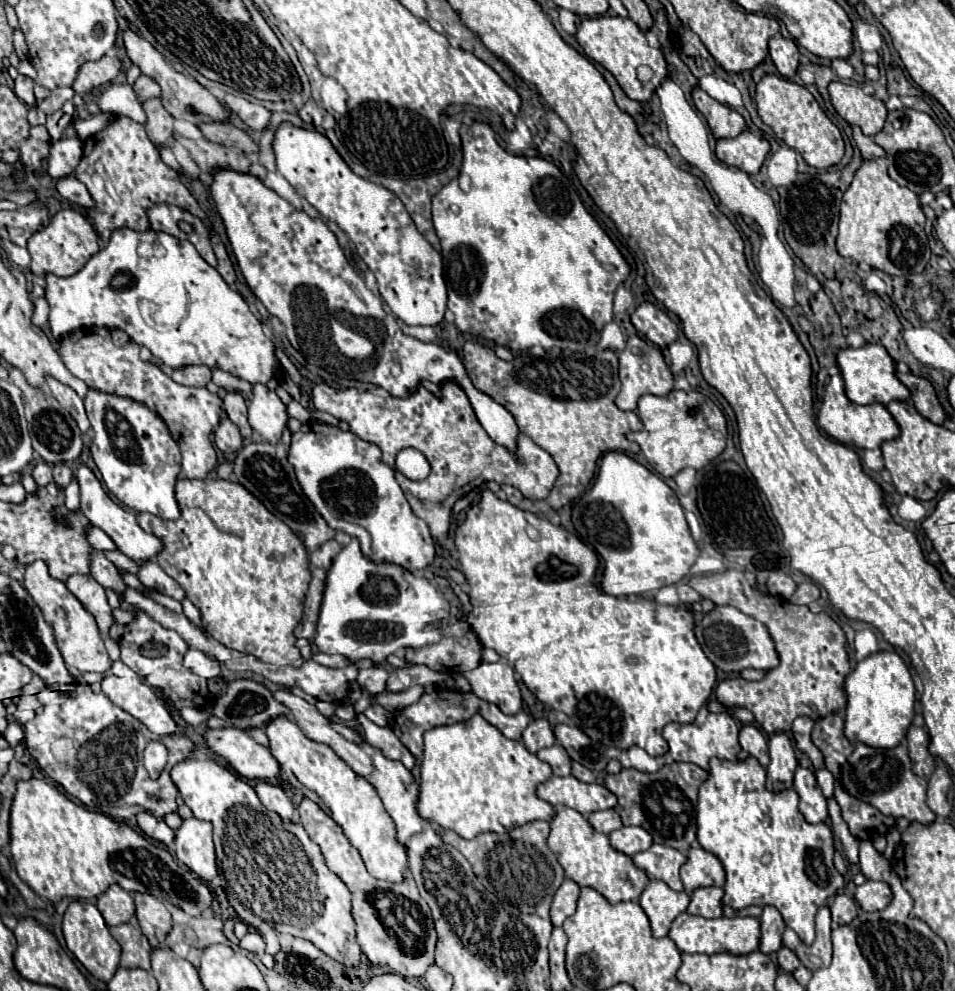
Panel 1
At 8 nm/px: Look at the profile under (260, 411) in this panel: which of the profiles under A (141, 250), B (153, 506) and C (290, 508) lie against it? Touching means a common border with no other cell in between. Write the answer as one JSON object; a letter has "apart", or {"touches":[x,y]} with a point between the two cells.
{"A":{"touches":[260,382]},"B":"apart","C":{"touches":[269,442]}}

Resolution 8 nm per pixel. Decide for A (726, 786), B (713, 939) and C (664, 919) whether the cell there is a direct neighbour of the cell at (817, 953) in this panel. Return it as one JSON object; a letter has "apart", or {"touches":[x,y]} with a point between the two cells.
{"A":{"touches":[815,928]},"B":"apart","C":"apart"}

